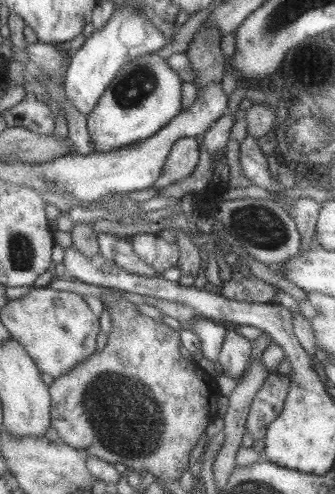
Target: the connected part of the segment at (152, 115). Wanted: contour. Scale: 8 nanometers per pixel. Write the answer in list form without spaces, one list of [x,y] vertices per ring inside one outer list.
[[[156,52],[144,53],[121,66],[111,83],[105,88],[93,109],[85,116],[88,136],[96,153],[110,152],[122,146],[144,140],[167,122],[170,122],[182,108],[180,103],[181,80],[167,65],[167,62],[156,56]]]

